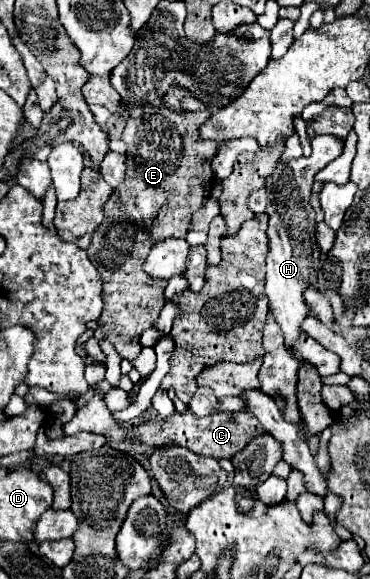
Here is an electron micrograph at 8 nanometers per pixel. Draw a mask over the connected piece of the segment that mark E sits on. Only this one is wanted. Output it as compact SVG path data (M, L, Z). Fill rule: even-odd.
M159 102L159 106L143 106L141 114L135 114L135 110L129 112L123 130L123 142L129 146L125 180L117 190L113 190L109 202L105 204L105 218L87 248L89 260L99 270L103 282L103 312L97 320L95 338L107 338L121 358L137 358L141 352L139 336L153 326L165 306L163 290L167 280L147 276L141 262L147 258L147 252L157 240L185 236L193 212L201 207L203 198L211 194L211 160L217 154L217 142L209 142L199 136L199 126L209 118L209 108L177 114L163 102ZM164 139L171 139L167 147ZM197 186L199 196L191 195L191 190Z

